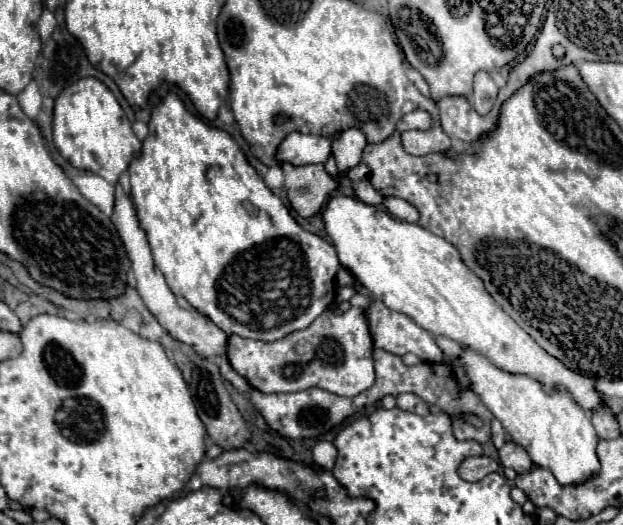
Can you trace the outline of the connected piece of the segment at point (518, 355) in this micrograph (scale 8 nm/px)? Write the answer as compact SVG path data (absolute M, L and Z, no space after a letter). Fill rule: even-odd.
M342 195L328 199L326 209L322 211L322 221L324 221L326 233L332 239L332 245L336 247L342 267L354 275L358 285L362 285L362 289L368 295L382 301L388 309L408 315L432 335L446 335L460 345L472 347L474 351L486 355L496 367L508 373L522 373L522 375L534 377L546 389L552 389L554 385L566 387L584 411L594 411L596 407L602 407L602 397L594 389L592 379L578 375L570 371L568 367L564 367L564 363L560 363L556 357L550 357L526 331L522 331L514 323L514 319L508 317L498 307L498 303L486 293L482 281L462 263L456 247L450 245L446 239L436 237L434 233L426 231L424 227L416 223L396 221L392 215L388 215L388 211L384 211L382 205L368 205L360 199L342 197Z

